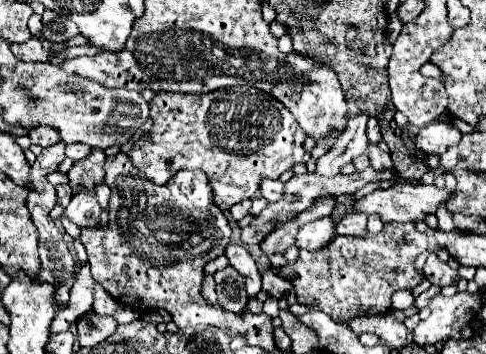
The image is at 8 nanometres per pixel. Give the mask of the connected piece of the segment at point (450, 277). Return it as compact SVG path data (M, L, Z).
M430 253L430 257L426 259L426 265L424 265L424 273L426 277L430 279L432 285L438 285L438 287L446 287L446 285L456 285L460 275L456 269L452 269L446 261L442 261L438 255Z

